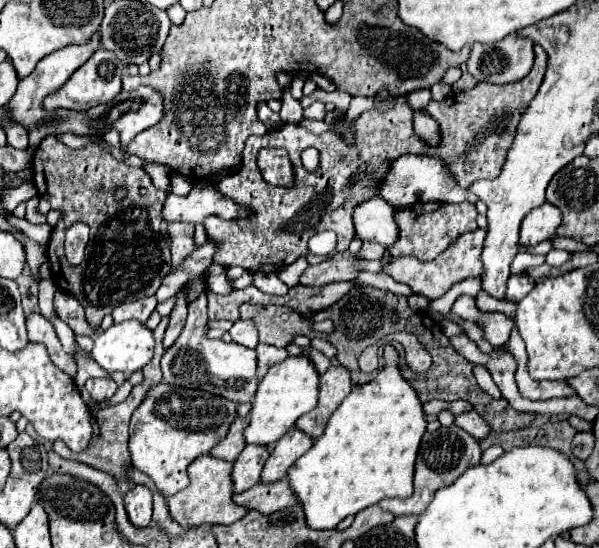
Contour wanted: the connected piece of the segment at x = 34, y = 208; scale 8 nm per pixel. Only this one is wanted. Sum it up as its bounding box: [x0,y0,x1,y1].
[26,199,46,223]

